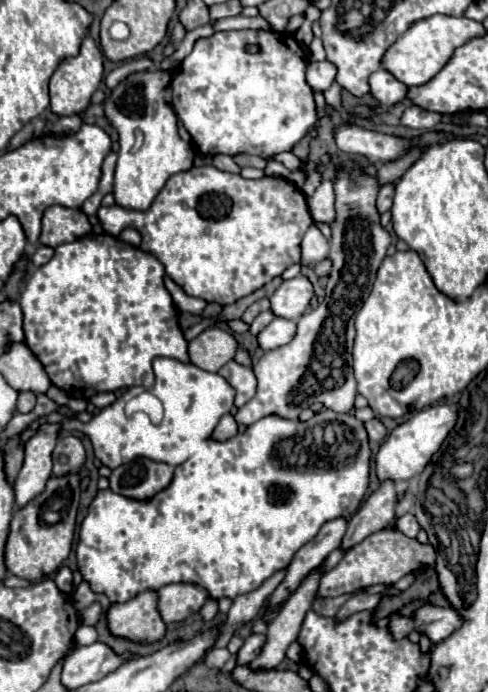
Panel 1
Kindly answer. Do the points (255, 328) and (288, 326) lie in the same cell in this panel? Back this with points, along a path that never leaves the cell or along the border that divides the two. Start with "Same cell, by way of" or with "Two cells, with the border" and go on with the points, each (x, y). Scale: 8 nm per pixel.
Two cells, with the border (257, 336), (259, 335), (259, 332), (261, 332), (263, 328), (266, 328), (276, 317)

